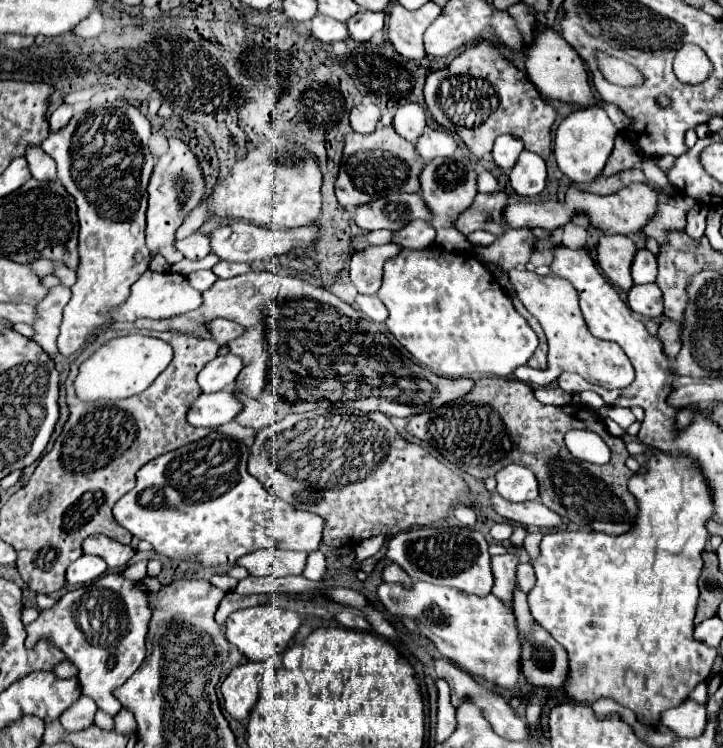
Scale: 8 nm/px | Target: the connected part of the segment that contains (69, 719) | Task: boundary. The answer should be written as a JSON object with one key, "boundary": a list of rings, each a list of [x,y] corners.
{"boundary":[[[80,696],[78,702],[74,702],[62,716],[60,722],[64,726],[64,730],[68,732],[84,730],[94,723],[96,714],[96,704],[92,702],[92,698]]]}

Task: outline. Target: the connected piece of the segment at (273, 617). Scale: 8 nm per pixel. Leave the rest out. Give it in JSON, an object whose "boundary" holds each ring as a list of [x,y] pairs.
{"boundary":[[[260,604],[254,608],[244,608],[234,612],[226,622],[226,638],[232,646],[236,646],[248,660],[262,662],[272,658],[274,654],[282,654],[290,640],[294,638],[296,630],[300,628],[302,618],[292,610],[280,610],[272,604]]]}

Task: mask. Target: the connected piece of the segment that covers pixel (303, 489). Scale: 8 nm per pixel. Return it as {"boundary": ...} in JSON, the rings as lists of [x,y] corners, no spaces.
{"boundary":[[[318,408],[312,412],[304,412],[304,414],[290,414],[284,420],[260,430],[256,434],[256,440],[250,448],[250,456],[248,456],[248,472],[262,482],[262,486],[276,498],[292,504],[294,508],[300,510],[308,510],[312,514],[318,514],[320,518],[324,518],[324,534],[322,534],[322,542],[332,546],[332,548],[342,548],[342,546],[356,546],[358,542],[378,536],[378,534],[388,534],[394,536],[398,532],[408,530],[410,526],[428,526],[434,522],[440,522],[448,516],[452,504],[456,500],[460,500],[462,496],[468,494],[468,486],[462,480],[462,476],[450,468],[449,464],[441,461],[439,458],[431,454],[424,448],[420,448],[418,444],[412,444],[408,440],[404,440],[398,430],[392,426],[390,418],[384,416],[382,412],[356,412],[356,408]]]}

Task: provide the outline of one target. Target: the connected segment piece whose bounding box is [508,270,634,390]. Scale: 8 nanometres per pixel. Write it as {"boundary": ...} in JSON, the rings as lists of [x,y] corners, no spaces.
{"boundary":[[[512,270],[510,284],[516,290],[518,300],[524,308],[540,322],[548,344],[547,366],[544,370],[534,370],[527,364],[519,366],[514,376],[532,386],[550,386],[558,380],[562,372],[576,372],[584,380],[592,384],[600,384],[602,388],[626,388],[634,380],[634,368],[624,354],[624,350],[616,342],[606,342],[590,334],[580,306],[578,306],[578,292],[572,284],[564,278],[556,276],[538,276],[528,270]]]}

